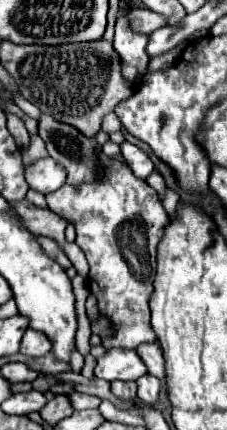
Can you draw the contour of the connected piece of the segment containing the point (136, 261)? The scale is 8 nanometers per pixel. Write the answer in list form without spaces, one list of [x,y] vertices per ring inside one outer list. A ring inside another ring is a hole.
[[[110,160],[110,166],[106,166],[106,172],[102,178],[98,178],[98,182],[92,182],[92,184],[82,184],[82,186],[64,186],[52,194],[46,196],[46,202],[48,202],[48,208],[68,220],[74,222],[76,226],[76,244],[84,250],[86,254],[86,260],[90,264],[90,272],[88,272],[88,286],[90,286],[90,292],[96,296],[98,300],[98,308],[112,320],[114,328],[116,328],[116,336],[114,338],[104,338],[102,340],[102,346],[104,348],[138,348],[140,344],[146,344],[146,342],[158,342],[158,336],[154,334],[154,328],[150,326],[150,294],[154,292],[154,270],[156,270],[156,252],[158,252],[158,242],[164,234],[164,228],[170,224],[170,218],[166,214],[166,210],[162,208],[162,202],[158,200],[158,194],[156,194],[156,200],[154,200],[154,190],[144,182],[144,180],[138,180],[130,168],[126,168],[124,164],[120,162],[112,162]]]

